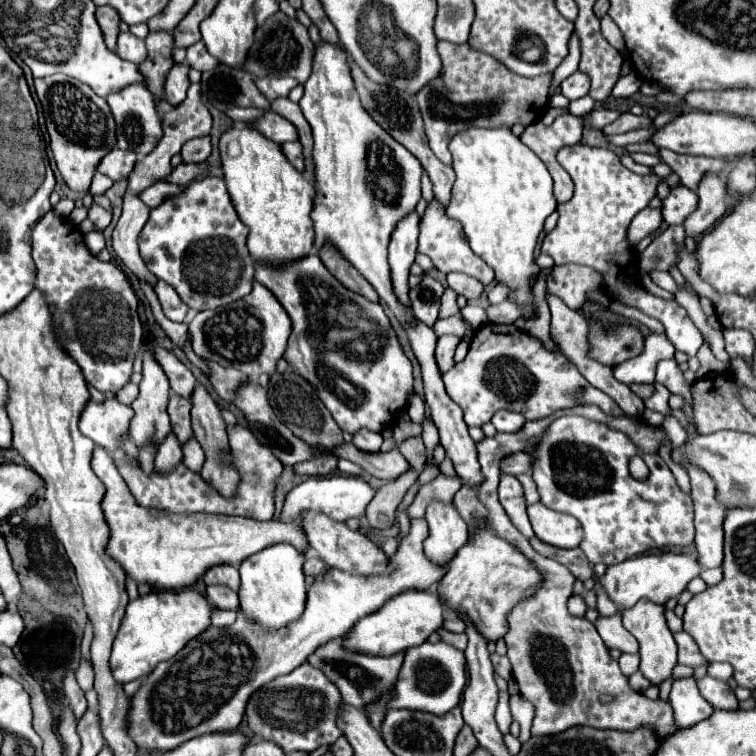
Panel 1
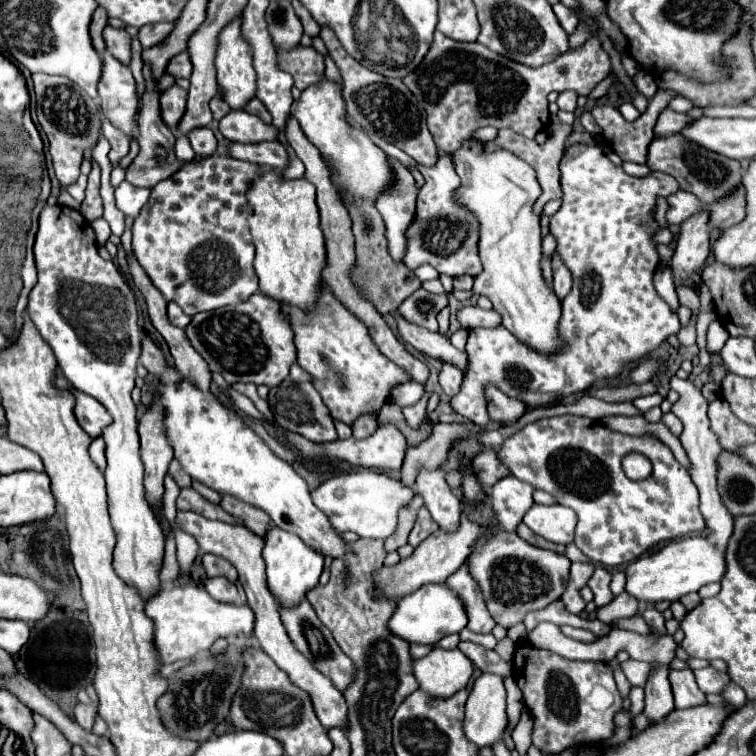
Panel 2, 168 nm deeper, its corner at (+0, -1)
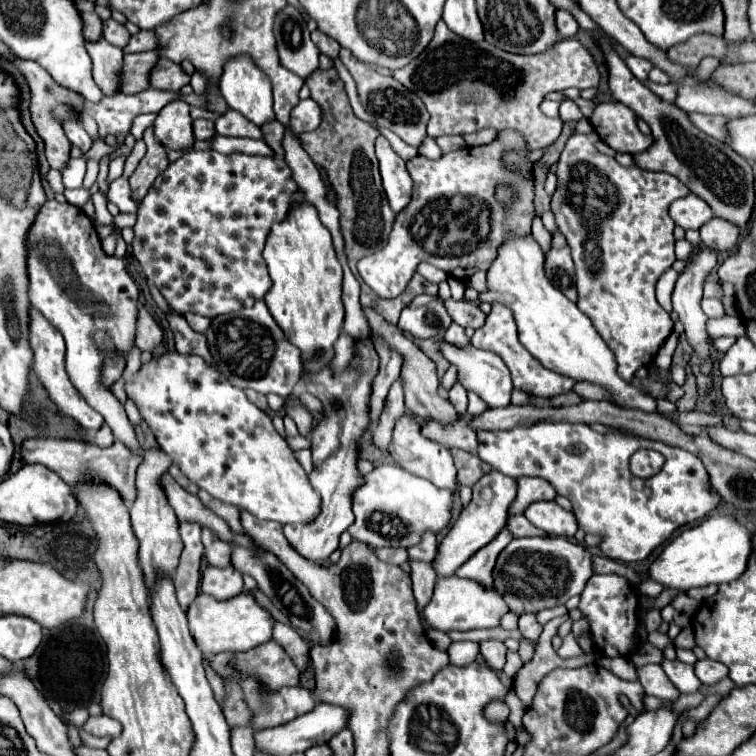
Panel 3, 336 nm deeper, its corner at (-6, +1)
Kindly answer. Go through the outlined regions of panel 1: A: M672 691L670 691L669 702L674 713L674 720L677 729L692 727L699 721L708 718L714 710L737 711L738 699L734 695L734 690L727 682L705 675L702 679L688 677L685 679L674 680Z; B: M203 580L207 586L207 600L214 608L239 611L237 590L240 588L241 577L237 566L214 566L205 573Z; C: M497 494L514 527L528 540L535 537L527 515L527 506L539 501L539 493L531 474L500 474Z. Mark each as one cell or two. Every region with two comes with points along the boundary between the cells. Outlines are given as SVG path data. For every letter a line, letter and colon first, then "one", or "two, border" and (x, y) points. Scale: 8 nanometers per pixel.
A: two, border (697, 680), (696, 684), (699, 692), (715, 709)
B: two, border (207, 587), (212, 584), (224, 584), (236, 591)
C: two, border (517, 476), (517, 480), (522, 488), (524, 502), (527, 505)

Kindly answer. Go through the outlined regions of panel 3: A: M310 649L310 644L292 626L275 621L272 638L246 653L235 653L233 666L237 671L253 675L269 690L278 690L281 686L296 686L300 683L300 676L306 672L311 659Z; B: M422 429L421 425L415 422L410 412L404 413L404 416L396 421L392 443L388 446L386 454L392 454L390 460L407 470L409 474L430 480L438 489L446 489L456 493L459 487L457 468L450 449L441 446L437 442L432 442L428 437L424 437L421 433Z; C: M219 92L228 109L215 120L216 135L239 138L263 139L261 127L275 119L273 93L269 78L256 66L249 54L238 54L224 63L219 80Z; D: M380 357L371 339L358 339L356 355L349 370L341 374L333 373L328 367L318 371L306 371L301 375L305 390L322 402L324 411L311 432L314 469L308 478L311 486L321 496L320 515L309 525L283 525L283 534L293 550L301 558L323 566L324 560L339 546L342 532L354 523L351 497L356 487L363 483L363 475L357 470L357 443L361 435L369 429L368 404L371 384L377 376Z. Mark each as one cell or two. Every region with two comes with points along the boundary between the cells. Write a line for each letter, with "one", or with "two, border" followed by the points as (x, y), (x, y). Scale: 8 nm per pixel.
A: two, border (271, 639), (289, 657), (300, 675)
B: one
C: two, border (228, 109), (239, 111), (260, 127)
D: one

